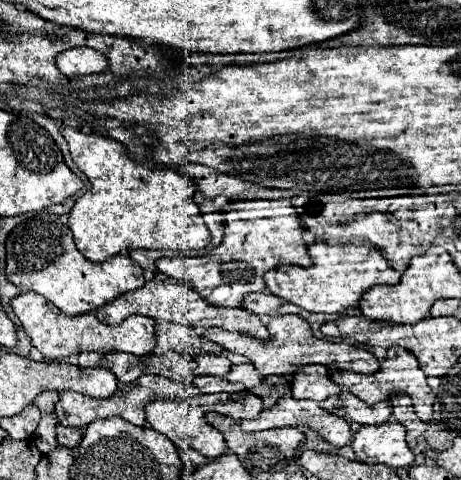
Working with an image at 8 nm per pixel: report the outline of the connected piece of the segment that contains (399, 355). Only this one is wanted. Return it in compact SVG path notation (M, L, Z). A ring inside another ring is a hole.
M394 346L394 348L388 348L388 354L386 354L386 360L382 362L382 368L376 372L376 374L372 374L372 376L364 376L358 384L354 384L354 386L350 386L350 392L352 394L356 394L358 398L362 398L366 404L378 404L378 402L382 402L382 400L386 400L390 394L394 394L394 392L404 392L404 394L408 394L410 398L412 398L412 406L414 406L414 410L416 410L416 414L418 414L418 418L422 420L422 422L430 422L432 420L432 404L434 404L434 392L432 392L432 388L428 386L428 382L426 382L426 376L424 376L424 372L422 372L422 368L420 368L420 364L418 364L418 360L416 360L416 356L412 354L412 352L408 352L408 350L404 350L402 346Z

